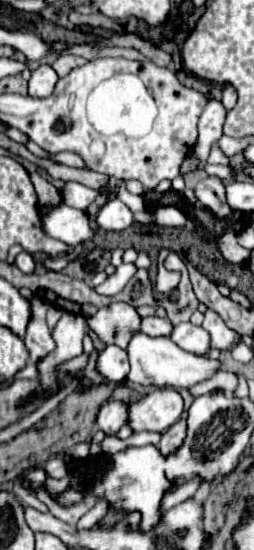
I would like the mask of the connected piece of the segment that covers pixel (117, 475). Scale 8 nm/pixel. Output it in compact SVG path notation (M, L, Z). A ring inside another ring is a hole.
M144 445L144 447L126 447L118 453L102 453L100 459L104 459L104 467L102 469L88 467L92 479L90 479L90 483L86 485L84 491L68 487L66 491L62 491L58 495L56 501L64 507L70 507L74 503L78 503L78 501L70 499L70 493L82 493L82 501L84 501L86 493L94 493L98 499L104 499L110 505L110 509L114 509L114 511L120 511L120 513L138 511L142 515L142 519L138 523L140 533L154 529L162 519L162 499L164 499L164 495L178 487L178 483L168 481L168 477L164 475L164 463L166 463L168 457L162 455L156 445Z

